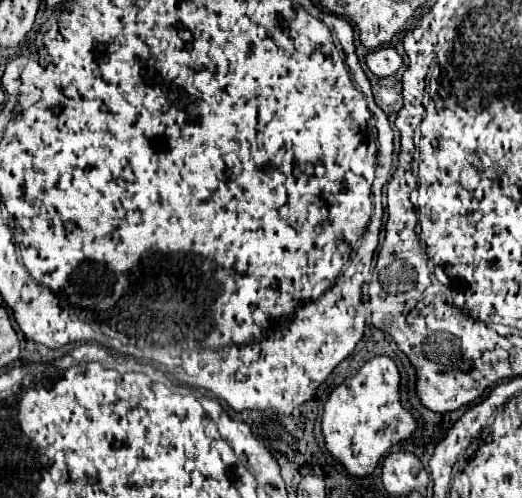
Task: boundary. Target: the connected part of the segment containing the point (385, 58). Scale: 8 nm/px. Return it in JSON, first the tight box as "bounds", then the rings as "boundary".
{"bounds":[365,48,403,78],"boundary":[[[381,48],[381,50],[369,52],[365,56],[365,64],[375,76],[385,78],[399,72],[399,68],[403,66],[403,58],[397,54],[395,48]]]}

